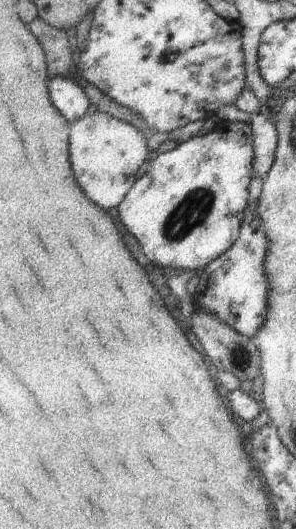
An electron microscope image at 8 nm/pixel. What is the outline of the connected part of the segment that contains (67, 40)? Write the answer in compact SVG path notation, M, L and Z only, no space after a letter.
M41 16L33 23L27 25L39 41L43 41L45 53L47 53L47 63L51 69L51 77L71 76L71 71L75 69L73 65L73 36L65 30L58 30L49 25Z

